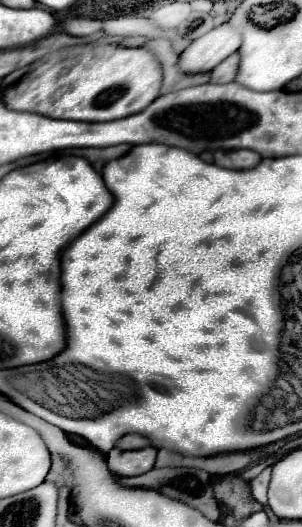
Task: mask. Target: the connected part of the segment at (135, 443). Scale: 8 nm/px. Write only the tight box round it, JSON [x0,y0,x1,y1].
[116,435,148,449]

